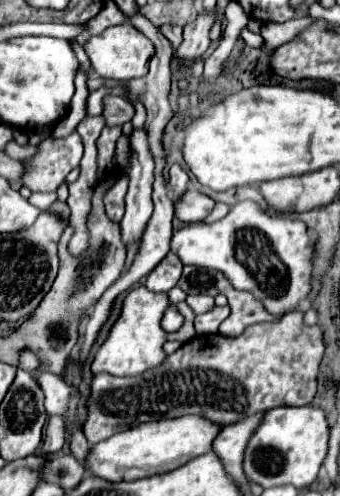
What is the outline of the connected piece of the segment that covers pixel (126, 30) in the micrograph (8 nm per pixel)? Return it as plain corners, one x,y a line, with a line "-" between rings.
128,22
118,24
118,26
110,26
102,34
98,34
98,36
90,36
86,40
86,44
84,44
84,50
86,50
88,58
90,58
92,70
98,76
110,78
110,80
122,80
122,82
146,76
150,58
154,56
152,42
140,30
136,30

